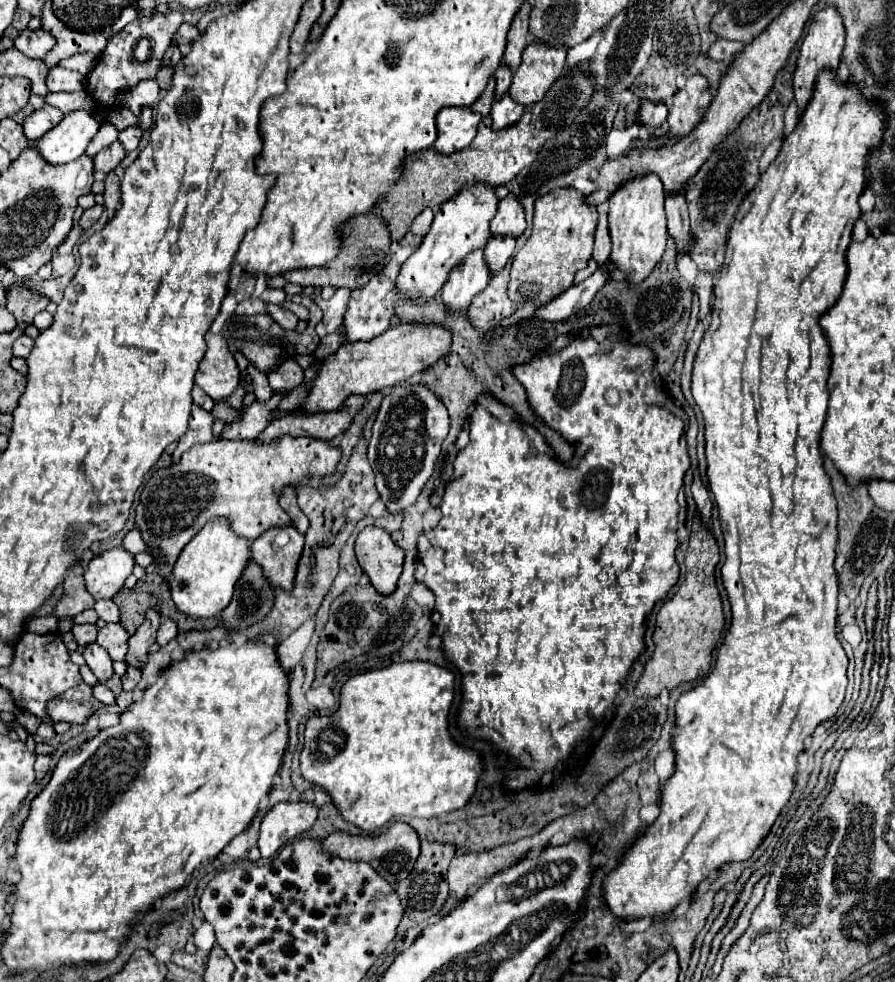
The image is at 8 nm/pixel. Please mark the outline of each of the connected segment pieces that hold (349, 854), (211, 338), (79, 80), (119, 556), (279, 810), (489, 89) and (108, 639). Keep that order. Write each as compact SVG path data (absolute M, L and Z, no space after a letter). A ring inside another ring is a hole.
M394 822L386 832L378 834L378 836L348 836L348 834L330 834L324 842L322 848L332 854L338 856L342 860L364 860L368 862L384 880L388 880L390 884L396 884L400 880L404 880L412 868L414 862L420 854L420 842L418 842L418 834L414 828L410 828L404 822Z
M208 332L206 344L208 348L194 380L212 400L226 400L238 386L238 364L222 336Z
M52 68L46 78L48 92L76 92L84 90L84 76L66 68Z
M116 546L100 556L94 556L84 570L88 592L96 600L112 598L124 586L124 580L132 574L134 564L134 554L130 554L124 546Z
M278 802L260 824L258 848L262 858L272 858L282 844L310 830L316 816L318 808L312 802Z
M494 76L488 80L488 86L486 86L486 90L482 92L482 96L470 106L470 110L472 112L478 112L478 114L482 114L482 116L488 116L490 114L490 108L492 108L492 102L494 102L494 88L496 88L496 80L494 80Z
M118 622L116 624L106 624L104 628L100 628L96 642L110 654L112 660L124 660L128 632Z

